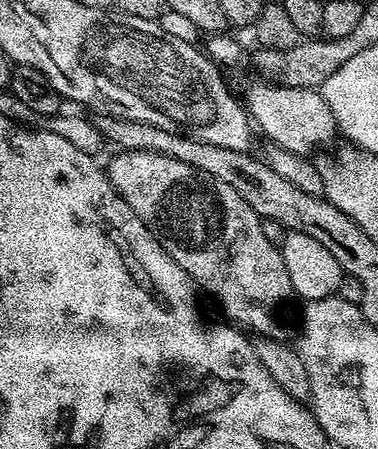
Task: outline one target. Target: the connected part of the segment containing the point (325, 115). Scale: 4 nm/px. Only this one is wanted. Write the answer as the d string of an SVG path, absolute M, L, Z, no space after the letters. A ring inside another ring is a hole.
M260 81L248 91L246 110L251 122L264 130L270 144L290 153L311 156L311 151L324 147L332 138L337 138L338 128L330 105L326 105L323 94L311 87L284 87L281 83Z

